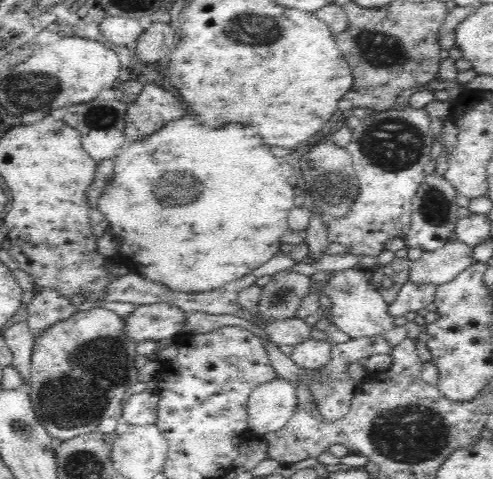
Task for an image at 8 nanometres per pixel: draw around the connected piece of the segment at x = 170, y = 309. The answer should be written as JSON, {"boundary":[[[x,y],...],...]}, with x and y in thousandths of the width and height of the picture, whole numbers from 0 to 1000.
{"boundary":[[[333,630],[282,637],[249,670],[249,691],[268,714],[333,710],[363,697],[377,656],[361,639]]]}

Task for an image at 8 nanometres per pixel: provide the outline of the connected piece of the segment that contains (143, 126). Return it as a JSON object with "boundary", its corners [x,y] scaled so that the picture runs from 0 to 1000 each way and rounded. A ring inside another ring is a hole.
{"boundary":[[[296,175],[254,242],[254,292],[264,296],[304,284],[345,251],[373,242],[365,213],[320,175]]]}

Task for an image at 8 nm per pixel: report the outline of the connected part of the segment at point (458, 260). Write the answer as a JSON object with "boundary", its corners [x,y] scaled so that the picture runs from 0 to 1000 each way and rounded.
{"boundary":[[[909,503],[897,518],[862,524],[854,537],[842,543],[832,559],[830,585],[844,593],[901,593],[915,587],[921,578],[931,576],[933,568],[949,564],[966,545],[957,539],[959,516],[945,507]]]}

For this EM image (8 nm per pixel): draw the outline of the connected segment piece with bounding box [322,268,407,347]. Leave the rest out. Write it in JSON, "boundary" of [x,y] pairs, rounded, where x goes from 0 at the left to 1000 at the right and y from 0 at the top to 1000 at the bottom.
{"boundary":[[[714,559],[673,566],[671,580],[653,601],[655,637],[667,647],[667,668],[675,687],[702,693],[714,708],[779,699],[795,724],[807,722],[826,706],[822,681],[803,681],[799,660],[787,651],[789,635],[765,608],[761,595],[746,587],[740,562]]]}

